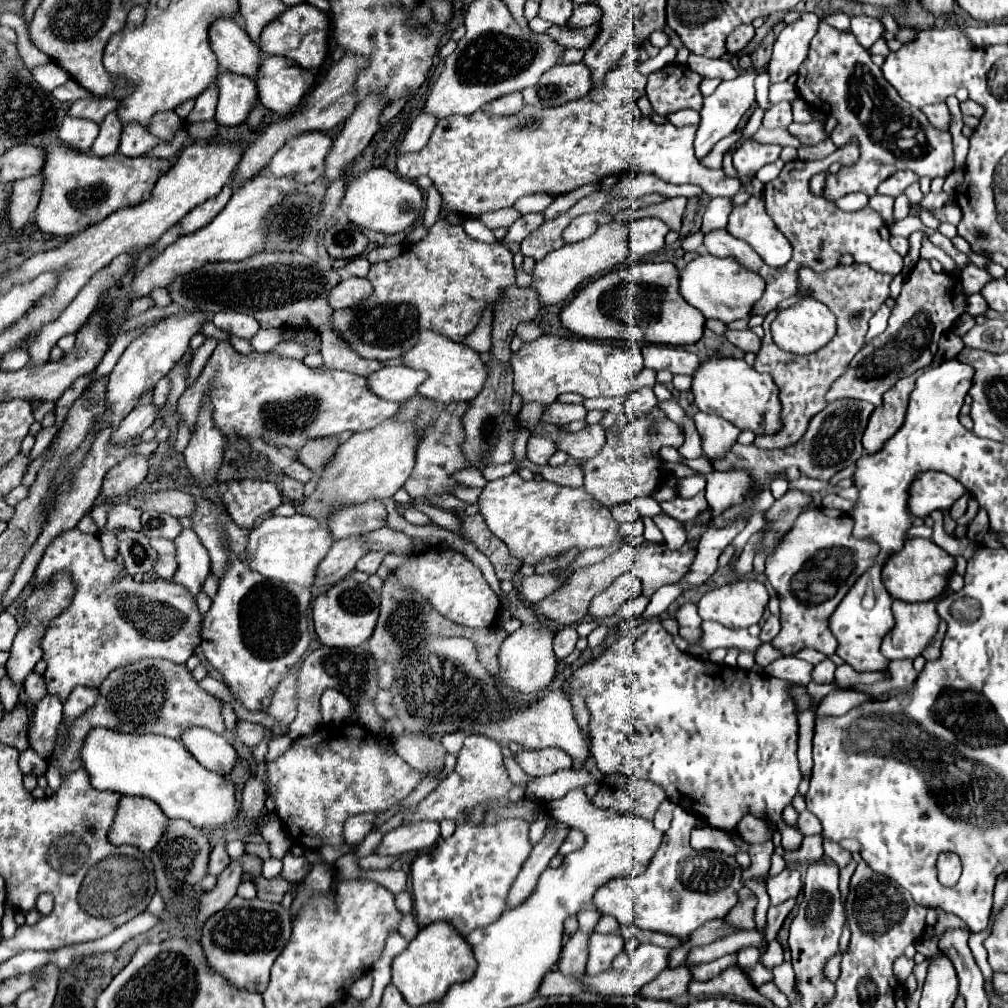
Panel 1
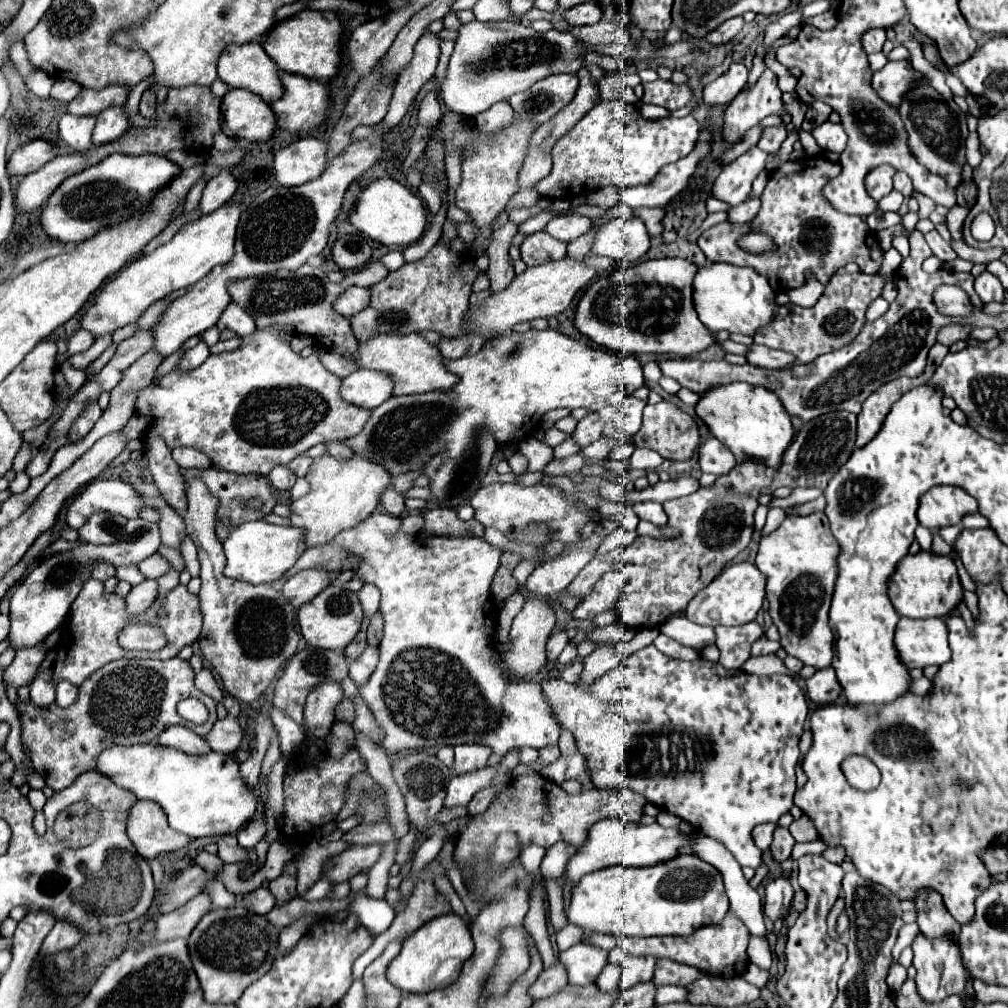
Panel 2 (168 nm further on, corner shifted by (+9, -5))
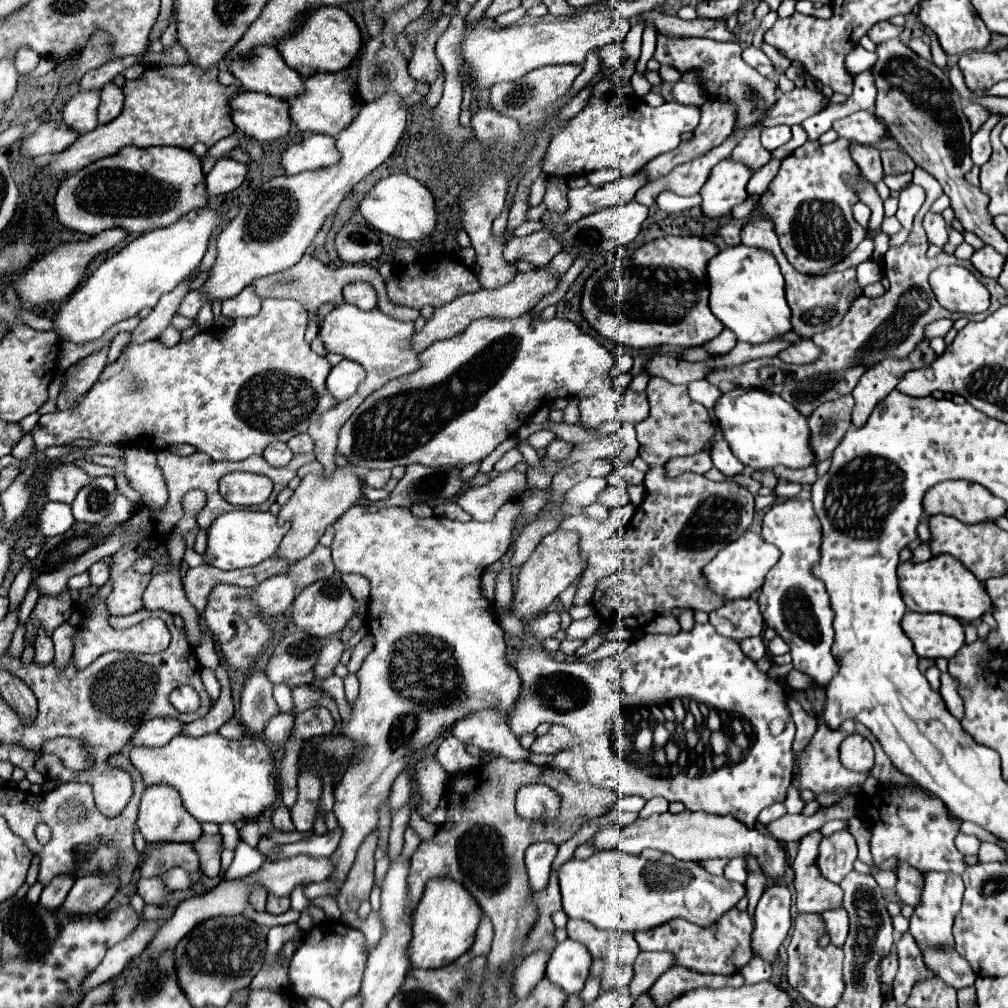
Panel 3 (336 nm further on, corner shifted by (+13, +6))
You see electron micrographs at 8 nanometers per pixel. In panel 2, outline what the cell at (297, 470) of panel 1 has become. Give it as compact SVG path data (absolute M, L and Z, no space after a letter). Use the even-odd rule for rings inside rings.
M301 455L301 457L295 457L295 459L289 463L289 469L291 469L297 477L303 477L303 475L307 473L307 469L311 467L311 463L313 463L313 459L311 459L311 457Z

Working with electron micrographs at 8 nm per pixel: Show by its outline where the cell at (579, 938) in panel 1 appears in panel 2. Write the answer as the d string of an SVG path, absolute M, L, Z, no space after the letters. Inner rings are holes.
M557 963L555 967L551 967L549 971L545 971L545 973L539 975L539 979L531 985L529 995L531 995L533 1001L547 999L547 997L559 993L565 985L567 985L567 979L565 979L565 967L561 967L561 963Z

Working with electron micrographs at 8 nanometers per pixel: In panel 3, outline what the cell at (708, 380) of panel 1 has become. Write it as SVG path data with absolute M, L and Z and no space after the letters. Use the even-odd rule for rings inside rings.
M735 388L715 402L713 412L723 438L745 466L753 470L771 470L779 464L787 468L805 468L813 462L807 418L789 402L781 400L781 396L757 388Z

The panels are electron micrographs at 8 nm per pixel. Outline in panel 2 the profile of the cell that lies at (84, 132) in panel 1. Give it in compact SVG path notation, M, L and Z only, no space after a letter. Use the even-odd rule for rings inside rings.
M65 113L59 121L59 137L73 151L87 151L93 145L91 143L93 127L95 127L95 117Z

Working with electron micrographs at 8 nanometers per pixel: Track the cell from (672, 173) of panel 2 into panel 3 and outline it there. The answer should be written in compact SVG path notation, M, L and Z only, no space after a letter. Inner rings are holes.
M641 170L633 176L620 177L615 182L609 182L603 186L587 184L583 188L569 190L567 192L569 210L565 214L553 214L547 210L541 220L543 220L543 224L573 224L579 218L593 214L601 208L625 204L625 202L633 200L635 192L639 188L643 188L647 182L649 182L649 178Z

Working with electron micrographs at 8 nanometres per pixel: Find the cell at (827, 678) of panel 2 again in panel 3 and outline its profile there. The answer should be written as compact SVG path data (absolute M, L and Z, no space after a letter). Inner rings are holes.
M791 670L787 676L785 676L785 684L791 686L793 690L813 690L813 684L809 684L809 676L805 676L805 672L797 672L797 670Z

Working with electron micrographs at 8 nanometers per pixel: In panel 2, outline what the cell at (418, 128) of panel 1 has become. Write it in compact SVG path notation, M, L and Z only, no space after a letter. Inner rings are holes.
M429 91L423 101L421 101L421 109L419 109L419 123L421 125L433 125L441 119L441 107L439 107L439 101L437 101L437 93L435 91Z

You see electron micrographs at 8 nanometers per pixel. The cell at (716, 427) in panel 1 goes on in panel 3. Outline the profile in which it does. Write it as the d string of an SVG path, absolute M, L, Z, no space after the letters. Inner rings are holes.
M715 438L709 444L709 454L711 454L715 468L719 468L725 476L735 476L743 470L743 464L733 456L729 444L723 438Z

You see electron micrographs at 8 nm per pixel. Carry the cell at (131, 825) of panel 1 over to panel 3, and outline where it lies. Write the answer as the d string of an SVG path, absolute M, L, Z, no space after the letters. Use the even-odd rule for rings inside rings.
M161 784L145 788L141 806L139 806L137 828L147 842L191 842L187 838L201 836L201 824L183 808L177 792L169 786L161 786Z

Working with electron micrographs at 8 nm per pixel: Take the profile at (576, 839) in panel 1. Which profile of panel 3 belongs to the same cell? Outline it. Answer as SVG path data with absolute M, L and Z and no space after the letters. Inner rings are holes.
M537 842L527 848L525 864L527 864L529 882L531 882L533 892L539 892L547 886L549 870L551 870L555 856L557 856L557 846L553 842Z

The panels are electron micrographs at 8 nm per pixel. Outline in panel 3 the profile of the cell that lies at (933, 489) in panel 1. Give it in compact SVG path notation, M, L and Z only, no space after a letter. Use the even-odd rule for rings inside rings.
M947 480L929 488L923 500L923 510L927 516L947 514L965 524L977 524L1003 516L1007 504L981 484L967 480Z

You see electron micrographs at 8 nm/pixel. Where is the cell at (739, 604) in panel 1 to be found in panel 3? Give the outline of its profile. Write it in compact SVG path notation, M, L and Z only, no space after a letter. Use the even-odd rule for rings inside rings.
M745 532L739 540L733 544L727 544L705 568L703 568L703 580L705 586L711 592L717 592L725 602L733 602L739 598L751 598L757 590L761 590L763 580L771 566L779 560L779 550L771 544L765 544L763 538L755 532Z

